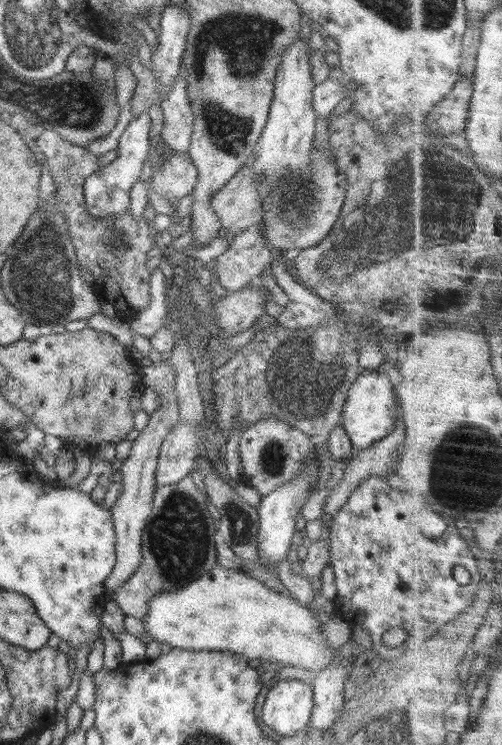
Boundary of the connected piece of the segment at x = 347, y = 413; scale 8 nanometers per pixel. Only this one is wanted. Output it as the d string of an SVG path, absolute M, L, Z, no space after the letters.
M384 368L379 371L361 371L358 378L351 384L342 409L341 422L351 440L351 454L354 457L359 451L372 445L374 441L390 435L390 432L394 430L397 413L395 384L396 380L391 379L388 370Z

